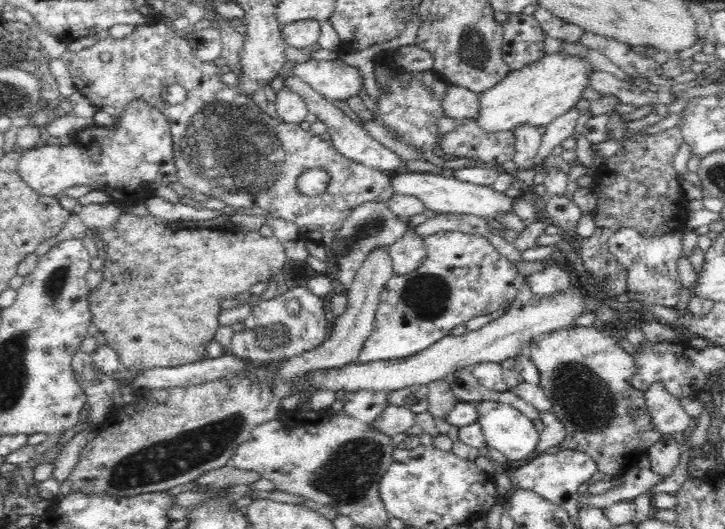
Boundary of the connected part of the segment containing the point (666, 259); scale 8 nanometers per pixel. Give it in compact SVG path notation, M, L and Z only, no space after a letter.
M684 226L680 230L644 237L636 229L621 228L608 238L609 252L628 273L626 293L630 300L668 308L679 303L683 285L679 282L678 262L683 255L682 231L686 229L690 228Z

